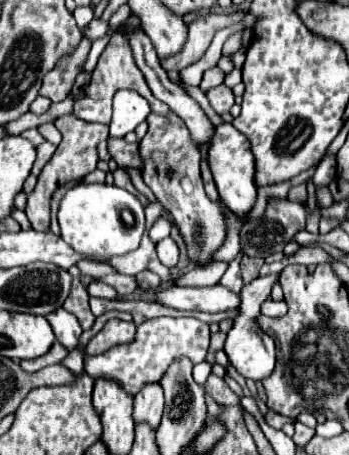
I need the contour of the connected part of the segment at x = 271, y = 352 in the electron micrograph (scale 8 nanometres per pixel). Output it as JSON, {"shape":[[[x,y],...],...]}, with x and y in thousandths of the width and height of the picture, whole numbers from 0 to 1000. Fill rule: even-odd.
{"shape":[[[799,600],[794,604],[765,604],[765,609],[736,609],[725,622],[702,626],[691,635],[691,675],[679,675],[668,719],[650,732],[650,749],[645,749],[645,776],[650,776],[656,793],[668,798],[668,807],[696,829],[725,833],[725,837],[748,837],[748,833],[771,829],[782,820],[782,807],[788,807],[788,754],[782,754],[782,741],[765,736],[759,727],[748,727],[748,719],[736,710],[736,692],[748,692],[748,666],[771,653],[777,626],[794,613],[799,613]]]}

